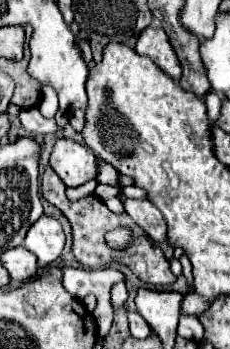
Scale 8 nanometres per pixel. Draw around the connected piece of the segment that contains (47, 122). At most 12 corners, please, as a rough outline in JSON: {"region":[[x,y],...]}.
{"region":[[36,107],[20,109],[18,119],[26,131],[56,133],[54,119],[44,119]]}

